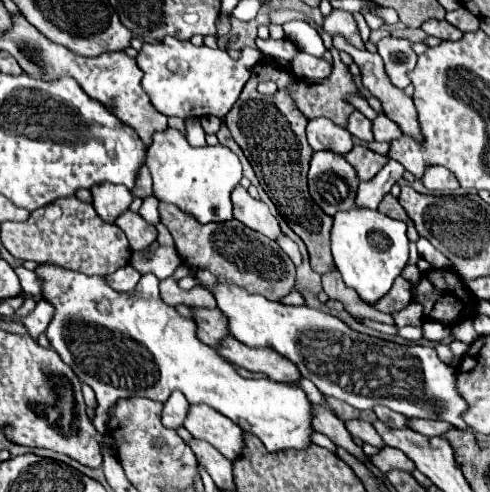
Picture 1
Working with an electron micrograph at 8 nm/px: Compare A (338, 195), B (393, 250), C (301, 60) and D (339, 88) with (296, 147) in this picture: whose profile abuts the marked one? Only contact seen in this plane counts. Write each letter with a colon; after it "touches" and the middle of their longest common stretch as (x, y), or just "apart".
A: touches (310, 194)
B: touches (330, 242)
C: touches (293, 74)
D: touches (295, 101)

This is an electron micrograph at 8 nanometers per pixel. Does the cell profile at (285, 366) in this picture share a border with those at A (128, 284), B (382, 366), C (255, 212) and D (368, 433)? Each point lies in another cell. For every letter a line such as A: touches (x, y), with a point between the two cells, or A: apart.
A: apart
B: touches (269, 348)
C: apart
D: apart

